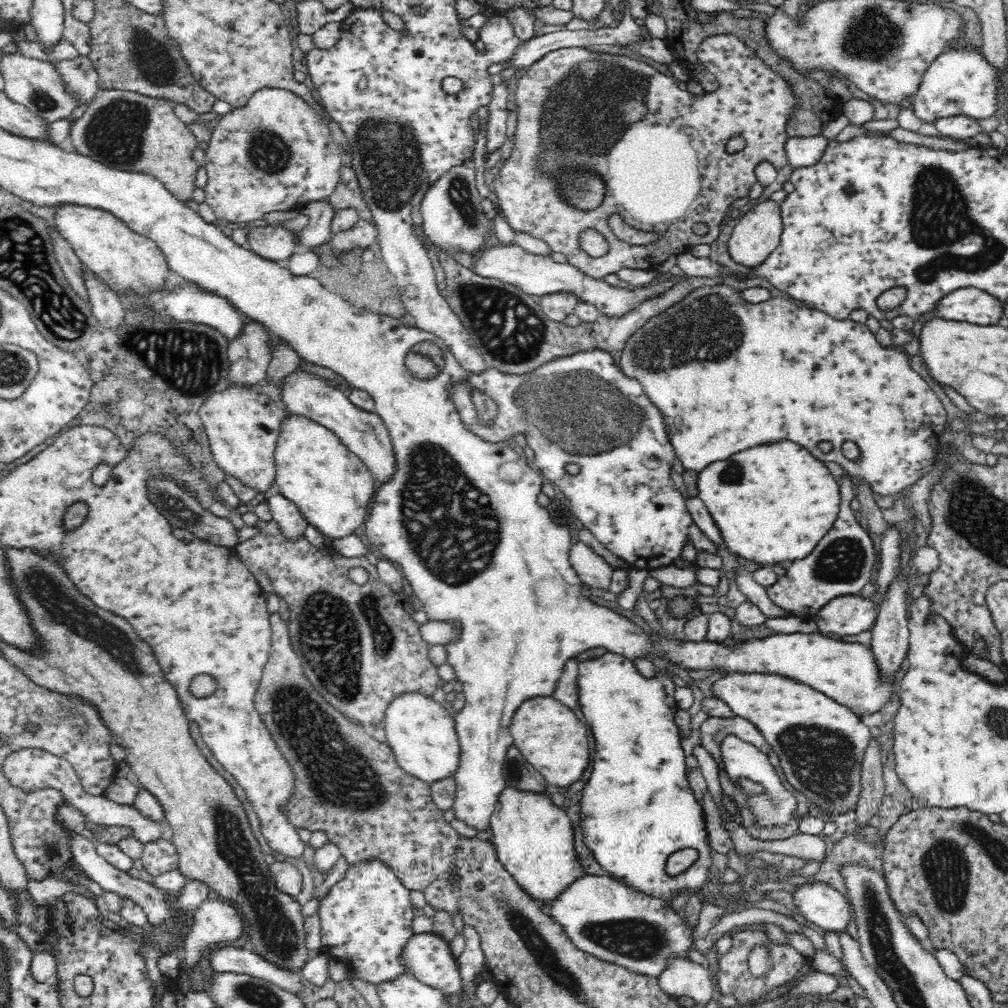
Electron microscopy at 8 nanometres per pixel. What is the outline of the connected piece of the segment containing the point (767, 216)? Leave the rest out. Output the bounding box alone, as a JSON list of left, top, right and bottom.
[728,200,783,266]

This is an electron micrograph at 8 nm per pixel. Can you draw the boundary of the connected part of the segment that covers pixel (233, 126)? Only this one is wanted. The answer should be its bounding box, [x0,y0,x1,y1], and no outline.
[203,88,342,225]

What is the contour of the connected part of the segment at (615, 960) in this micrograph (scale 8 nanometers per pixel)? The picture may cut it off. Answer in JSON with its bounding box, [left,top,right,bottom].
[536,873,693,978]

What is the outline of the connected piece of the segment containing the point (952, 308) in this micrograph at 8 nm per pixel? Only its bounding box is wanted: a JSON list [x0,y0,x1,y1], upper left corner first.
[932,288,1002,324]

